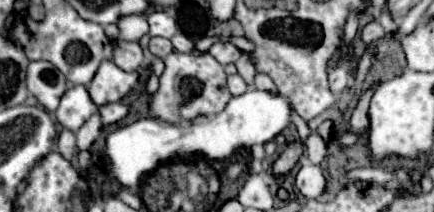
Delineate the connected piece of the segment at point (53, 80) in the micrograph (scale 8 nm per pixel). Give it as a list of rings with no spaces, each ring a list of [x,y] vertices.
[[[29,61],[27,89],[47,111],[55,111],[59,99],[67,91],[65,75],[53,63]]]

